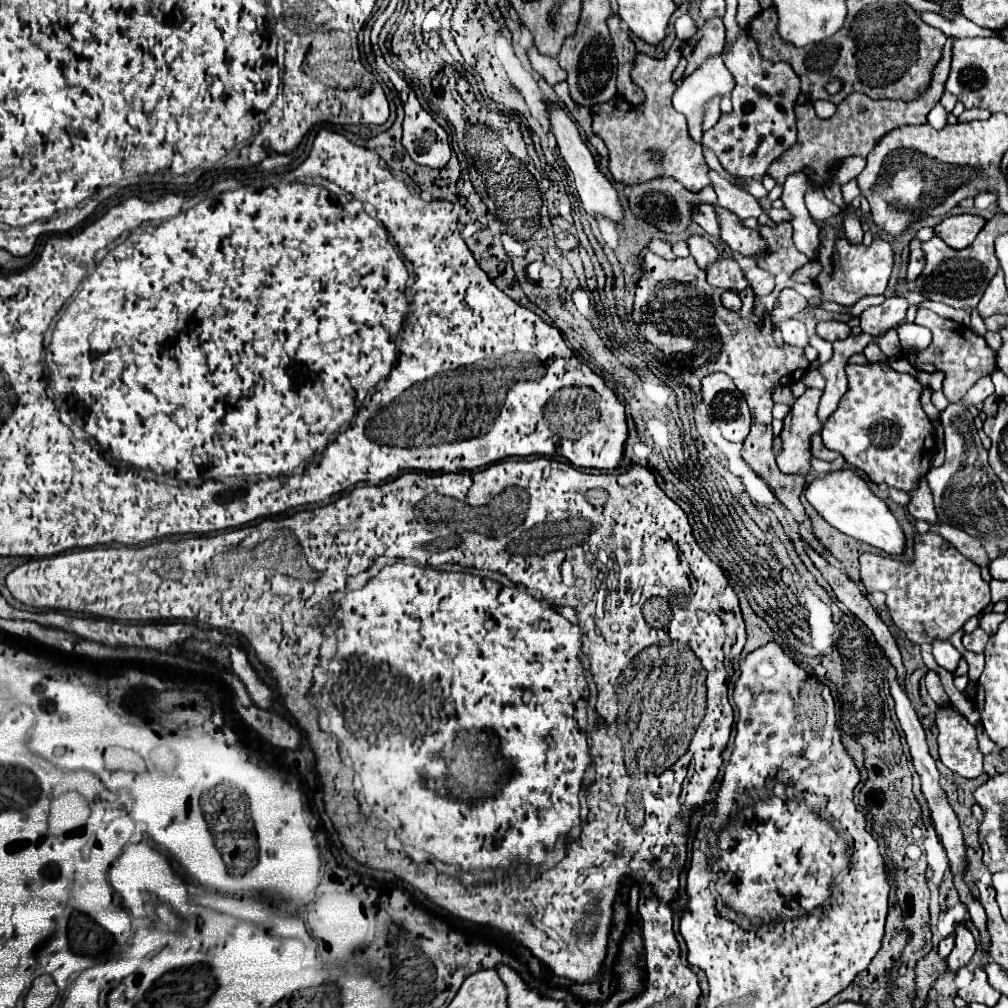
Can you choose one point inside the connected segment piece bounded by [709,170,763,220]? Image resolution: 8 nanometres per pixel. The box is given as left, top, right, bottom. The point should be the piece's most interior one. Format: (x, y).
(731, 197)

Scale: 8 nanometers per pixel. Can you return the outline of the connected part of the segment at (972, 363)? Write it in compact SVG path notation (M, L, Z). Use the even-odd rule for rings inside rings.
M919 308L917 310L917 318L915 324L927 326L933 332L933 342L927 350L923 352L909 352L905 354L907 360L913 362L933 362L939 370L945 372L945 380L943 380L943 394L949 402L957 402L963 398L963 394L983 376L991 374L997 368L995 362L995 352L987 346L985 338L977 336L969 326L963 326L959 322L953 320L945 320L941 316L937 316L935 312L927 310L927 308Z

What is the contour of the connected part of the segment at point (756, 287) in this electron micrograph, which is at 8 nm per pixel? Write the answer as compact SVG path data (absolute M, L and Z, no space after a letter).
M757 264L754 267L743 270L743 272L755 295L764 296L768 295L769 292L773 292L773 288L775 288L775 278L773 278L769 272L763 272Z

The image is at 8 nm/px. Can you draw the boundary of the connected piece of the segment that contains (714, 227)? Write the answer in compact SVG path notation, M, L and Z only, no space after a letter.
M703 204L703 206L695 206L695 210L691 212L693 220L713 238L719 240L719 222L717 222L717 214L715 208L711 204Z

